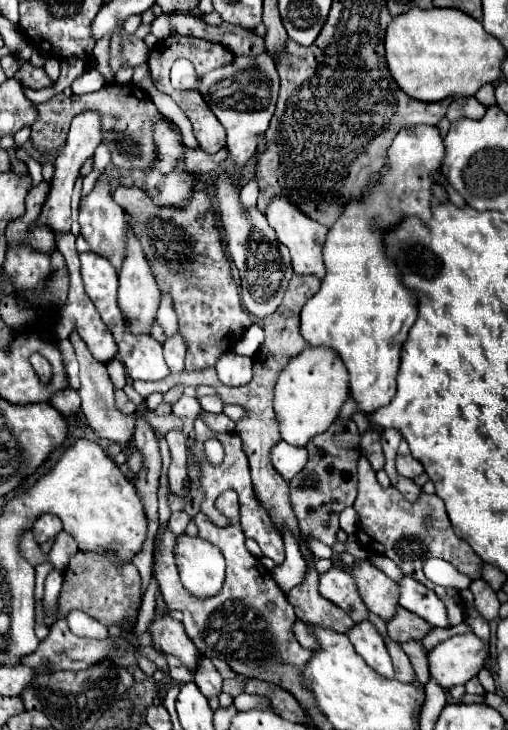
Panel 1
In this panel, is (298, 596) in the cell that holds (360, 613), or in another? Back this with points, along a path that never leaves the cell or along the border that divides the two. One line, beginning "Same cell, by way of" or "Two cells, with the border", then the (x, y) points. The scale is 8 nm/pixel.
Two cells, with the border (320, 575), (319, 593), (325, 599), (338, 605), (355, 623)

